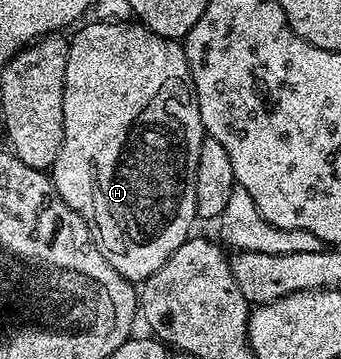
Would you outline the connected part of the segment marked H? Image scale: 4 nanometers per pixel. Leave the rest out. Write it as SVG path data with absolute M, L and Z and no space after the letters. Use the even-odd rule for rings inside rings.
M103 20L100 24L84 23L79 33L69 40L67 61L65 62L65 94L63 109L65 110L65 138L61 142L61 154L57 154L55 167L49 175L55 183L57 194L91 227L91 237L101 250L105 262L117 270L124 278L132 282L148 280L167 259L192 235L191 223L196 223L195 215L195 171L197 158L201 154L201 142L205 138L199 103L195 97L195 87L187 59L183 53L182 43L178 39L167 39L153 33L140 22L133 24L114 24L111 20Z

